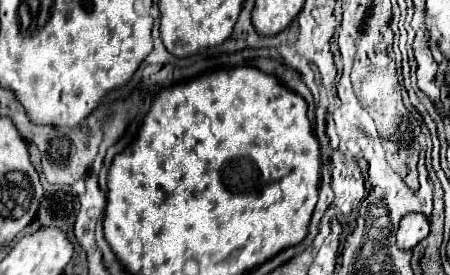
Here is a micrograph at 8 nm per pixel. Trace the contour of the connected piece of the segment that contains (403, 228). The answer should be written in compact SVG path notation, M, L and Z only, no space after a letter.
M407 213L397 229L397 247L413 249L429 235L429 219L423 213Z

